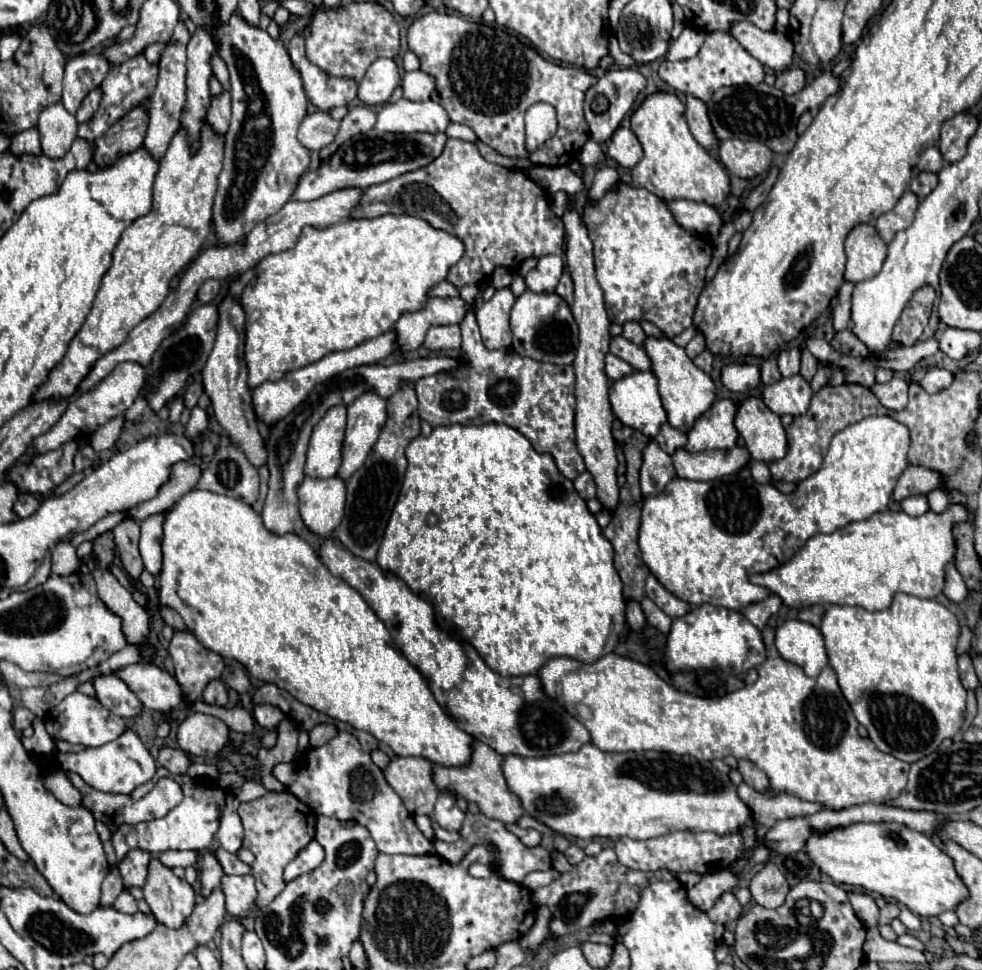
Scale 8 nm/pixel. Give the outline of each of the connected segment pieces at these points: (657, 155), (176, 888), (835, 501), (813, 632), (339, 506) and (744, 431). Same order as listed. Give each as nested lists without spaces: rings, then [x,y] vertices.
[[[654,92],[644,98],[638,110],[634,110],[630,116],[630,128],[644,148],[644,158],[632,168],[630,186],[646,188],[666,202],[684,198],[716,206],[730,194],[728,172],[694,140],[684,110],[684,102],[670,92]]]
[[[152,858],[148,880],[142,890],[156,922],[168,928],[184,926],[186,918],[194,910],[192,886],[186,880],[174,876],[174,872],[162,866],[158,858]]]
[[[868,416],[850,424],[832,438],[822,468],[810,478],[798,482],[798,488],[792,494],[782,494],[772,484],[758,484],[752,478],[742,478],[738,474],[710,482],[674,478],[662,494],[646,496],[642,502],[642,522],[638,534],[642,560],[666,590],[688,604],[710,602],[712,606],[742,610],[752,602],[762,602],[770,596],[770,592],[762,586],[750,584],[748,576],[768,572],[784,564],[814,534],[830,534],[850,522],[866,520],[872,514],[886,510],[896,480],[908,466],[908,446],[910,432],[904,424],[896,422],[892,416]]]
[[[784,622],[776,630],[776,650],[782,658],[786,658],[786,662],[802,666],[810,678],[816,678],[828,666],[824,638],[820,630],[808,622]]]
[[[338,476],[320,480],[320,478],[304,478],[298,488],[300,500],[300,516],[310,532],[318,536],[332,534],[342,516],[346,502],[346,486]]]
[[[746,398],[740,402],[734,424],[744,438],[744,446],[752,460],[770,464],[786,456],[788,440],[780,416],[776,416],[760,398]]]

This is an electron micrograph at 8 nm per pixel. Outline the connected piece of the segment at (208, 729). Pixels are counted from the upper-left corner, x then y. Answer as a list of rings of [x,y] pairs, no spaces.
[[[190,714],[178,726],[178,746],[196,758],[216,758],[228,742],[228,726],[208,714]]]

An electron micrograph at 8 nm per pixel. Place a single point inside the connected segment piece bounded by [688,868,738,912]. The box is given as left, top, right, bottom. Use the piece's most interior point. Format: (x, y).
(712, 886)

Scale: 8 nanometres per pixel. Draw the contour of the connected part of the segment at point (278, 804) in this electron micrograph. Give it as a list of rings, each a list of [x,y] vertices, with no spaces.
[[[266,792],[262,798],[252,802],[244,802],[238,808],[238,814],[244,824],[244,848],[248,848],[256,860],[252,864],[252,876],[256,878],[258,888],[258,908],[270,904],[282,890],[284,866],[296,858],[296,854],[314,838],[316,814],[304,802],[298,802],[294,794],[282,792]]]

